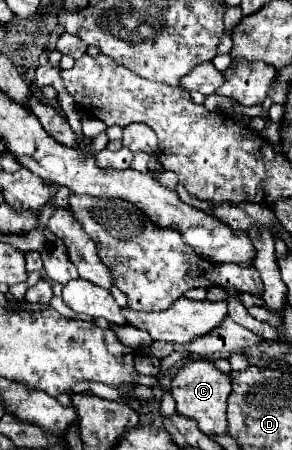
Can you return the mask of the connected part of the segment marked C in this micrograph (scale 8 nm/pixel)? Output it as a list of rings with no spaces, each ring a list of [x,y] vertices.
[[[199,360],[199,362],[189,362],[185,364],[171,380],[171,396],[177,402],[177,412],[189,418],[195,418],[199,428],[205,434],[227,434],[227,398],[231,392],[231,378],[223,372],[219,372],[211,362]]]

